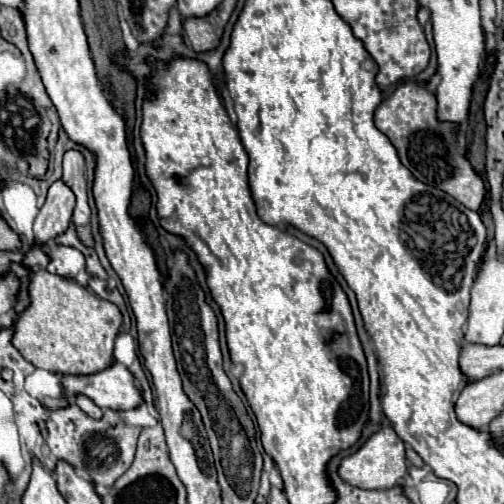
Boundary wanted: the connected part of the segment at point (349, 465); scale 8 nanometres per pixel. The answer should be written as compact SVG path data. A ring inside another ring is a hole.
M384 426L376 434L372 434L356 454L350 454L342 460L340 476L346 482L350 482L352 486L358 486L358 488L386 490L386 488L398 486L406 478L408 466L410 464L408 464L408 458L406 458L404 442L398 438L398 434L392 426Z

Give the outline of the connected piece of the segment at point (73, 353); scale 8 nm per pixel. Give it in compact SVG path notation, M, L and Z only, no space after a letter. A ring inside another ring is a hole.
M34 270L32 304L16 322L12 344L36 368L54 374L96 374L114 362L114 340L122 326L120 310L68 278Z

